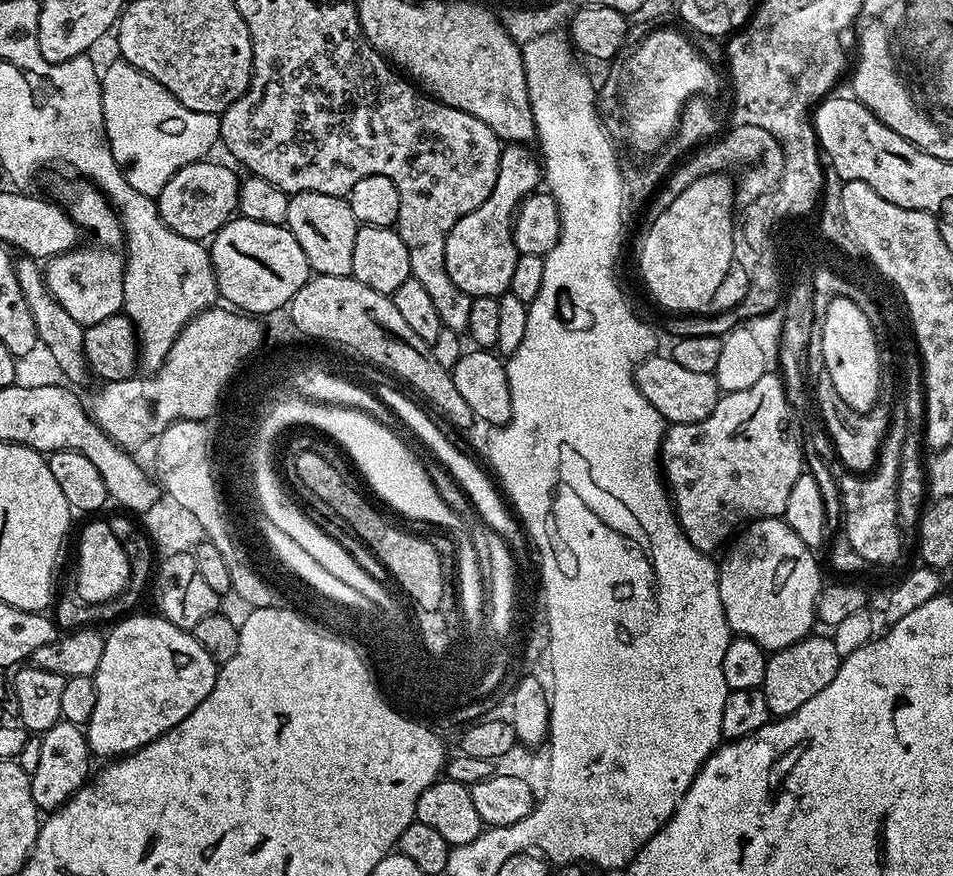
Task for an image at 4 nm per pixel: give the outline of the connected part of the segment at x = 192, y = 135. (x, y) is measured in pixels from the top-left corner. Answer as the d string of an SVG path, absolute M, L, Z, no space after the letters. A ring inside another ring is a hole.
M113 59L108 69L103 69L100 77L102 90L102 114L104 115L104 133L108 135L110 154L114 154L114 162L118 162L120 172L138 190L138 194L159 197L162 186L182 170L182 166L190 166L194 162L205 159L212 147L217 147L220 138L220 118L217 114L202 114L198 110L186 110L166 86L154 82L142 70L130 66L122 59Z

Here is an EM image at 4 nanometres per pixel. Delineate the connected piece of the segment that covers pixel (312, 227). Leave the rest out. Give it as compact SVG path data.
M293 192L288 197L284 224L294 234L294 238L298 238L298 246L302 246L302 254L306 254L306 262L315 275L352 275L358 222L345 197L317 192Z

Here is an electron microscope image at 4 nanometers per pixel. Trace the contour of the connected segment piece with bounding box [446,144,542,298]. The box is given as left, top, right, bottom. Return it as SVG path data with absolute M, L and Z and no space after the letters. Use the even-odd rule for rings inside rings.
M513 144L501 151L498 182L490 198L478 210L466 214L466 218L458 218L446 238L446 274L450 274L450 282L467 296L499 298L510 289L510 278L514 278L514 268L521 255L516 249L512 222L525 195L537 191L542 184L541 161L528 150L523 144Z

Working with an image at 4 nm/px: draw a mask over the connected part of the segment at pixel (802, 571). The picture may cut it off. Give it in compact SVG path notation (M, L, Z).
M778 516L751 521L731 544L732 549L718 564L718 594L722 598L722 610L726 610L729 628L736 636L750 638L768 654L803 640L813 631L812 623L815 625L818 620L816 603L820 597L822 579L820 564L816 561L817 553L808 548L806 542L802 542L802 538L798 538L798 534L794 534L787 522Z

